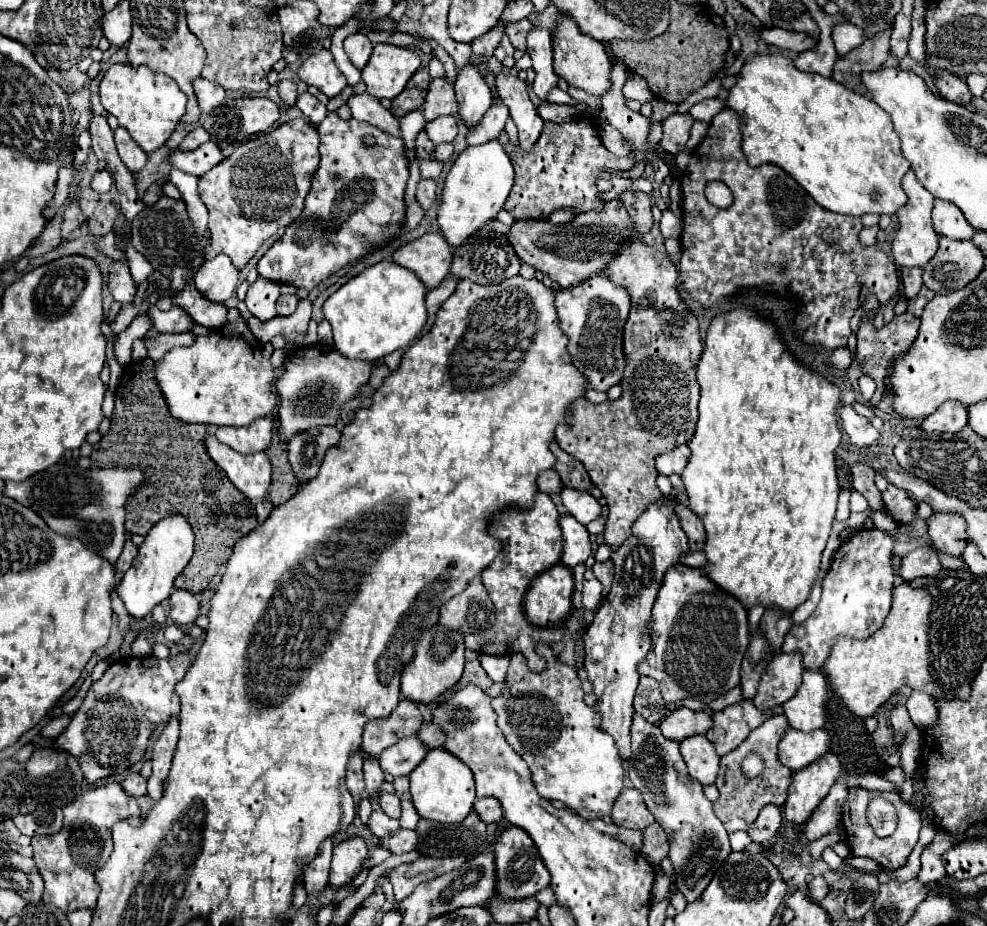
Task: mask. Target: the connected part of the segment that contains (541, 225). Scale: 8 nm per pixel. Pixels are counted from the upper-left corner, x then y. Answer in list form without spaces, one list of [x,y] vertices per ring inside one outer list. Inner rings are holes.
[[[614,198],[604,206],[602,212],[576,214],[570,224],[554,226],[548,220],[524,220],[514,222],[504,236],[512,244],[522,264],[530,264],[550,280],[558,282],[562,288],[570,288],[590,276],[600,274],[606,268],[606,262],[612,260],[618,244],[622,244],[624,238],[634,236],[634,226],[630,224],[622,200]]]

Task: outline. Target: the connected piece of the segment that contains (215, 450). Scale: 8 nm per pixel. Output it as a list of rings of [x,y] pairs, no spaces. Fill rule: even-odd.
[[[214,434],[206,436],[204,446],[208,456],[226,472],[230,482],[246,498],[258,502],[266,496],[266,488],[270,488],[270,460],[264,452],[238,454],[220,444]]]

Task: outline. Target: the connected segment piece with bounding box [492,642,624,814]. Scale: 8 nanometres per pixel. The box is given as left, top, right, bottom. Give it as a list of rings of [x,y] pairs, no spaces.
[[[544,642],[536,644],[536,652],[546,658],[548,668],[544,672],[532,672],[526,666],[526,658],[522,654],[512,654],[510,668],[506,674],[506,688],[498,698],[492,698],[492,710],[496,712],[498,728],[502,730],[506,742],[516,750],[516,754],[522,756],[522,760],[528,764],[532,772],[532,784],[536,786],[538,794],[546,800],[560,800],[568,808],[578,810],[586,808],[592,812],[608,814],[616,796],[622,792],[624,782],[624,766],[622,758],[618,756],[618,750],[614,746],[614,740],[606,732],[598,732],[594,724],[598,724],[598,714],[592,706],[586,706],[582,696],[582,682],[574,668],[562,664],[552,648]]]

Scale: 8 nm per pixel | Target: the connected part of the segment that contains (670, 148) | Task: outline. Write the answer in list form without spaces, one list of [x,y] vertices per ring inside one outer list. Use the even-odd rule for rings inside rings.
[[[672,114],[662,122],[662,140],[660,140],[660,148],[668,154],[678,154],[684,150],[688,138],[690,138],[690,128],[692,128],[694,120],[690,114]]]

